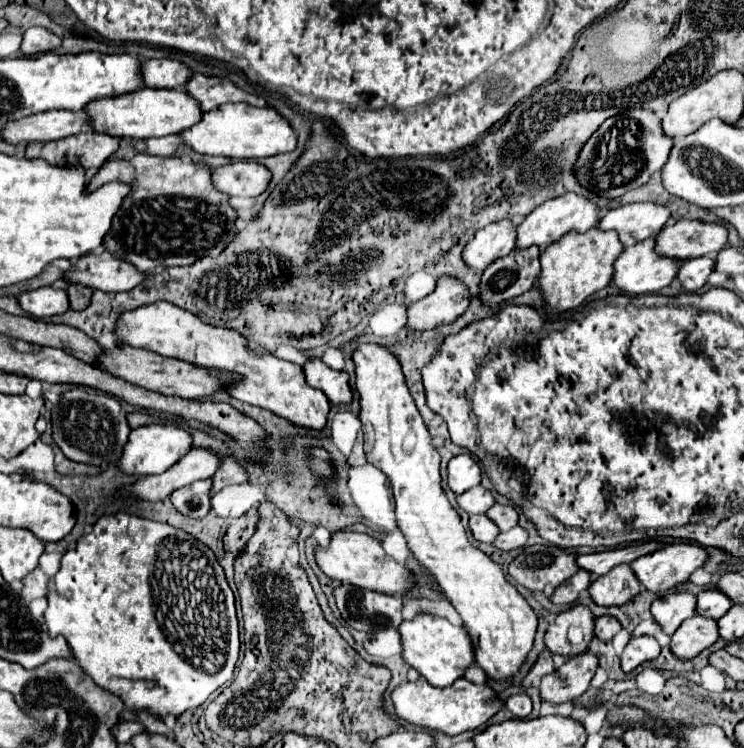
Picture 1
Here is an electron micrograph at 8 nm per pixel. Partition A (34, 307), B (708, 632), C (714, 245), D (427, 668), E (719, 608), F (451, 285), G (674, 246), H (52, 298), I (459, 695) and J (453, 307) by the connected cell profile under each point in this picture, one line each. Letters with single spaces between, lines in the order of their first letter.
A H
B
C G
D
E
F J
I

